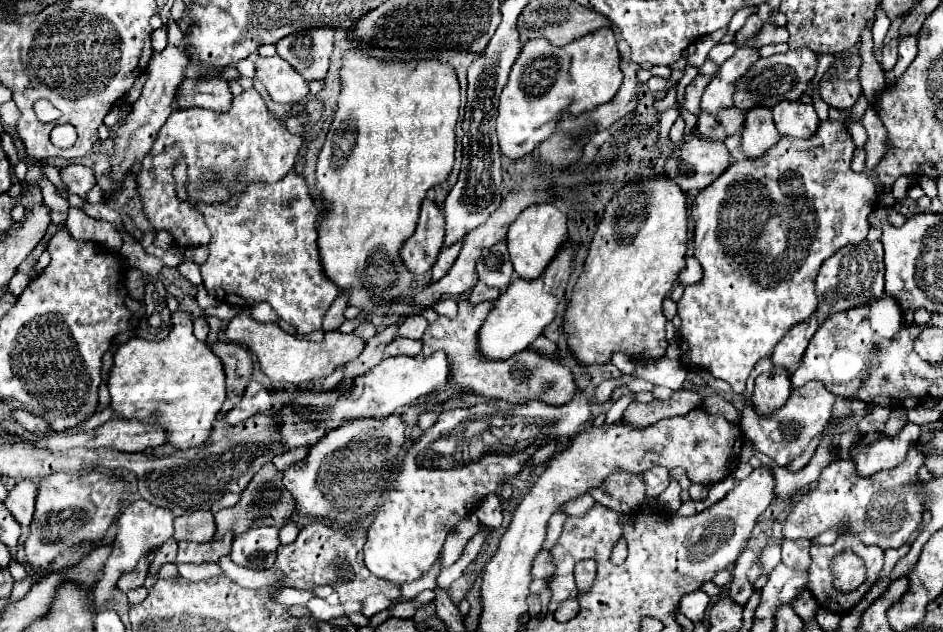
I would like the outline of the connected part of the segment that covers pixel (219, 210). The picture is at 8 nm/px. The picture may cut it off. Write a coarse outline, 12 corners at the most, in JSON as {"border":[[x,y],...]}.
{"border":[[304,176],[194,202],[210,296],[300,334],[340,294]]}

